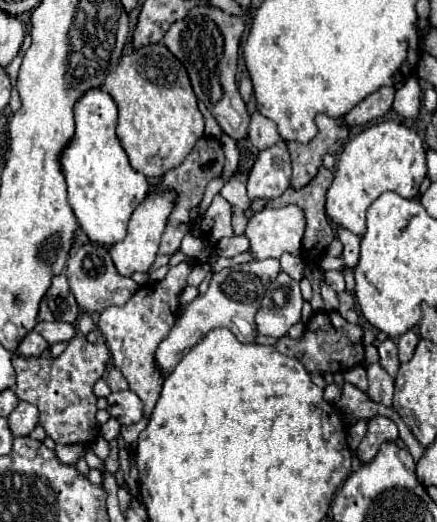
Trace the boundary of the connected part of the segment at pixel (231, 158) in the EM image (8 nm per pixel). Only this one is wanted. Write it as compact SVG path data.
M223 135L221 137L221 145L223 145L223 151L225 151L225 179L229 179L233 175L233 171L237 171L237 161L239 161L239 147L237 147L237 141L231 139L229 135Z

